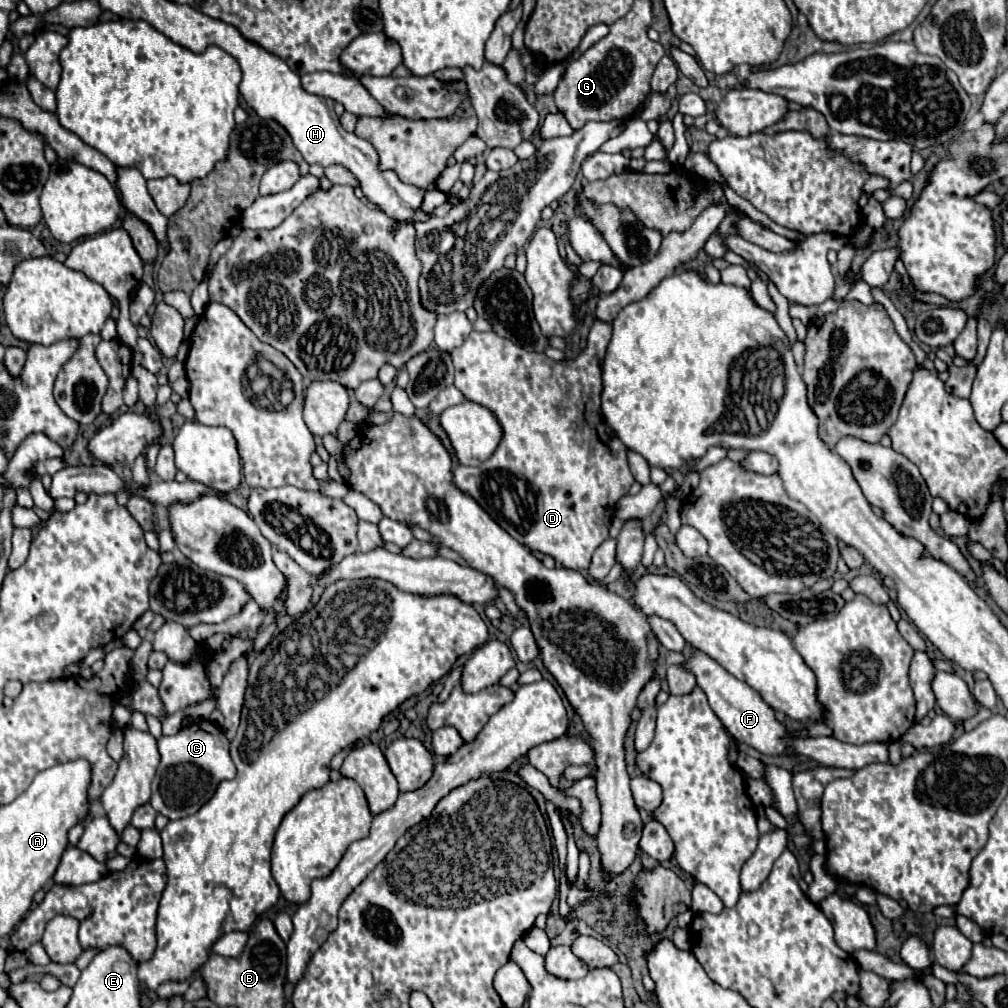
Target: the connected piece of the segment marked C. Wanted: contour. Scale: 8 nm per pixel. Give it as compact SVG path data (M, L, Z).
M210 720L192 722L174 736L162 736L158 740L160 764L152 782L152 808L170 820L196 814L216 794L220 782L236 776L228 746L224 732Z

